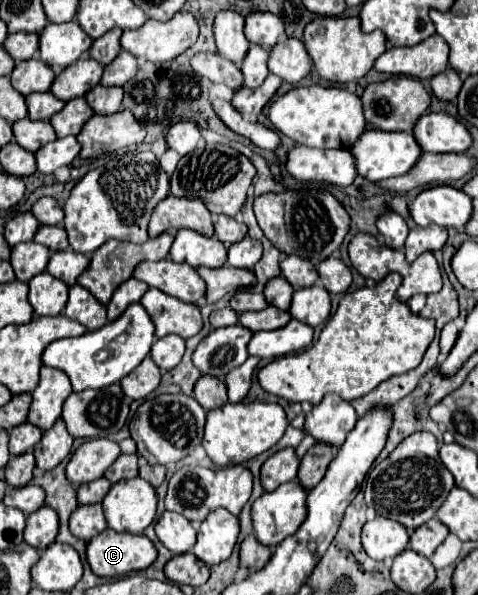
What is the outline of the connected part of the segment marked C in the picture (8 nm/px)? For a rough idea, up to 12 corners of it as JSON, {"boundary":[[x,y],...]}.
{"boundary":[[103,530],[87,542],[97,576],[145,570],[157,558],[139,534]]}

